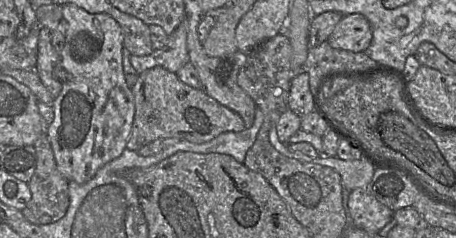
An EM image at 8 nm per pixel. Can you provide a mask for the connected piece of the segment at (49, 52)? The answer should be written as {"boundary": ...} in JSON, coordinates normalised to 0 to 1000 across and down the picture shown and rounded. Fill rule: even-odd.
{"boundary":[[[88,113],[77,298],[118,416],[134,387],[138,349],[149,340],[149,307],[140,286],[136,349],[123,336],[116,319],[118,277],[129,256],[132,227],[123,218],[112,176],[112,130],[99,113]]]}

